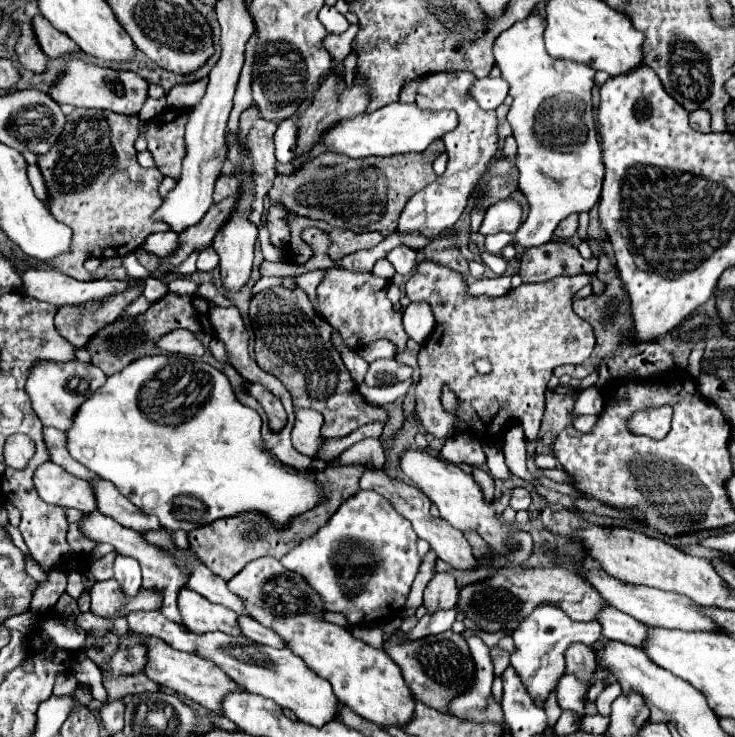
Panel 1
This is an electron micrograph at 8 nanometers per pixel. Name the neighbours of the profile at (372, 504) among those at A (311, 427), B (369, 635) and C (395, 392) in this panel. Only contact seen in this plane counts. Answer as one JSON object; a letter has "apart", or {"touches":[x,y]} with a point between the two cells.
{"A":"apart","B":{"touches":[366,624]},"C":"apart"}

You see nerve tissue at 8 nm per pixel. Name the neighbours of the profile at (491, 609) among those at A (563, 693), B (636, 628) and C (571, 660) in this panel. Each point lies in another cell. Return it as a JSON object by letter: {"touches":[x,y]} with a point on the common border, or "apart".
{"A":"apart","B":{"touches":[597,610]},"C":"apart"}

